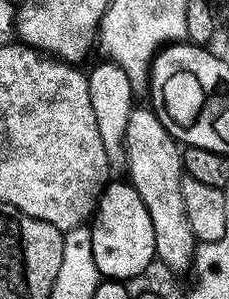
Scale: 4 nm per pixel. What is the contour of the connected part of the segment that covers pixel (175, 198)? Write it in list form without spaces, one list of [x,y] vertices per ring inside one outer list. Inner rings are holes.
[[[136,107],[129,118],[125,167],[129,182],[141,194],[149,218],[153,218],[155,254],[167,268],[175,272],[191,272],[193,257],[197,252],[197,241],[185,218],[185,198],[183,197],[183,148],[173,139],[169,130],[161,126],[157,114],[150,107]]]

